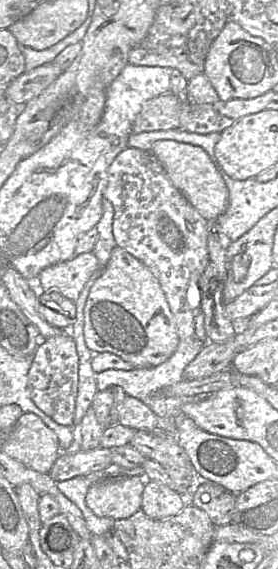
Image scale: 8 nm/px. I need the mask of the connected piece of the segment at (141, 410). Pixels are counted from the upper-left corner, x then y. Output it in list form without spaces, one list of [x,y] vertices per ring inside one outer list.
[[[127,397],[119,411],[118,424],[136,431],[157,431],[159,417],[141,400]]]

